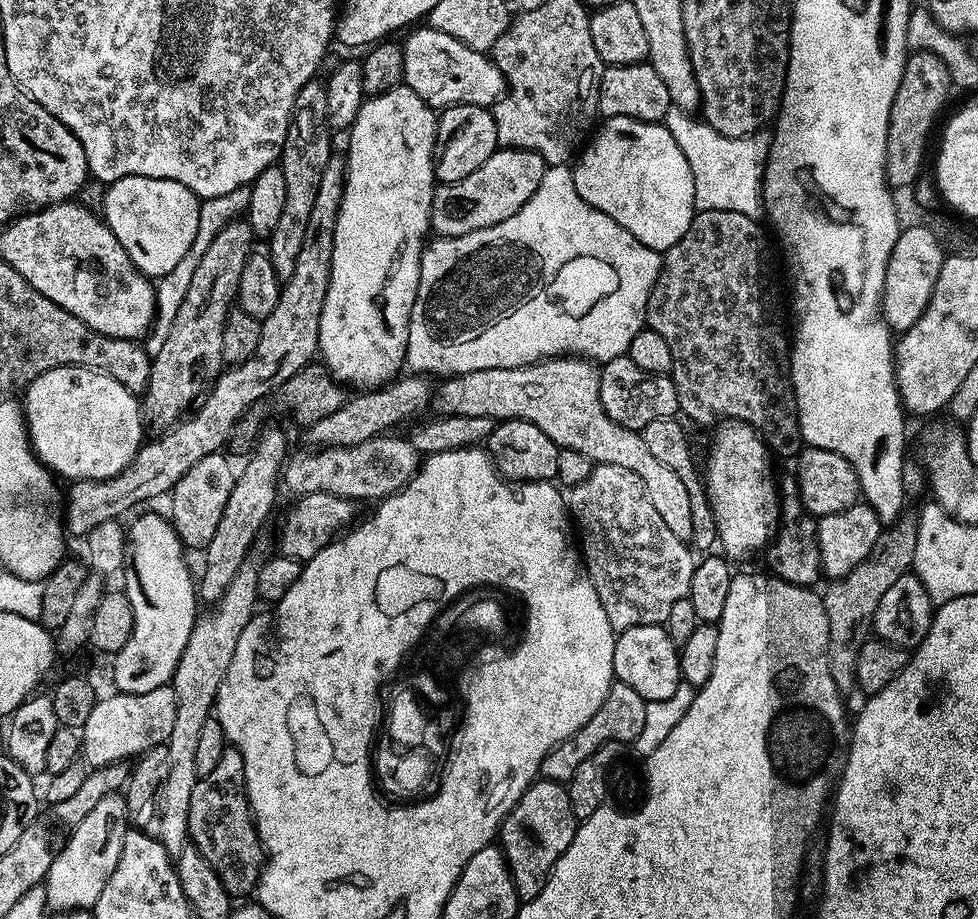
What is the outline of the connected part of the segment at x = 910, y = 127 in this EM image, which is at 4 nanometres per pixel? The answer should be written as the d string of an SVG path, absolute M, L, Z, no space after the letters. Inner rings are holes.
M916 50L904 61L902 82L894 98L894 106L890 106L886 142L886 174L893 189L907 189L920 177L925 167L924 151L928 148L928 135L936 124L936 115L943 110L951 92L954 92L952 75L946 62L938 54Z

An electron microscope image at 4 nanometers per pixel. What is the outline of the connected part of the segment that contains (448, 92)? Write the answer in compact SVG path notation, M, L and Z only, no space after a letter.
M427 26L413 27L408 34L402 40L404 84L433 110L443 110L452 104L491 106L504 95L506 81L491 55L458 42L458 38L450 38L450 34L442 34L442 30Z

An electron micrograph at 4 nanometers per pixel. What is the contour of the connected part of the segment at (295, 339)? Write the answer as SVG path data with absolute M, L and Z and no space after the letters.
M339 154L331 155L322 173L322 182L315 196L314 210L307 223L294 274L281 283L277 305L261 323L262 338L258 338L258 350L254 350L246 362L225 367L212 381L195 411L177 420L171 428L161 431L157 440L149 439L141 444L138 454L118 475L111 476L109 480L75 481L69 487L72 489L68 492L68 509L64 512L68 519L66 528L71 535L73 532L79 538L84 538L94 527L122 517L123 512L130 511L135 504L144 504L159 496L167 497L190 466L194 466L194 462L202 462L206 454L219 452L227 445L230 434L251 404L260 404L263 396L271 397L277 388L294 378L298 370L313 363L320 346L322 306L330 286L334 226L338 222L347 177L347 159Z

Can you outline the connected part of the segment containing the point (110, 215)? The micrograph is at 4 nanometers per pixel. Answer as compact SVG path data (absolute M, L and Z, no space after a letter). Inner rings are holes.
M127 176L107 185L104 196L102 219L109 230L122 242L132 265L143 276L159 278L165 276L190 250L198 231L201 199L182 182L166 178Z

